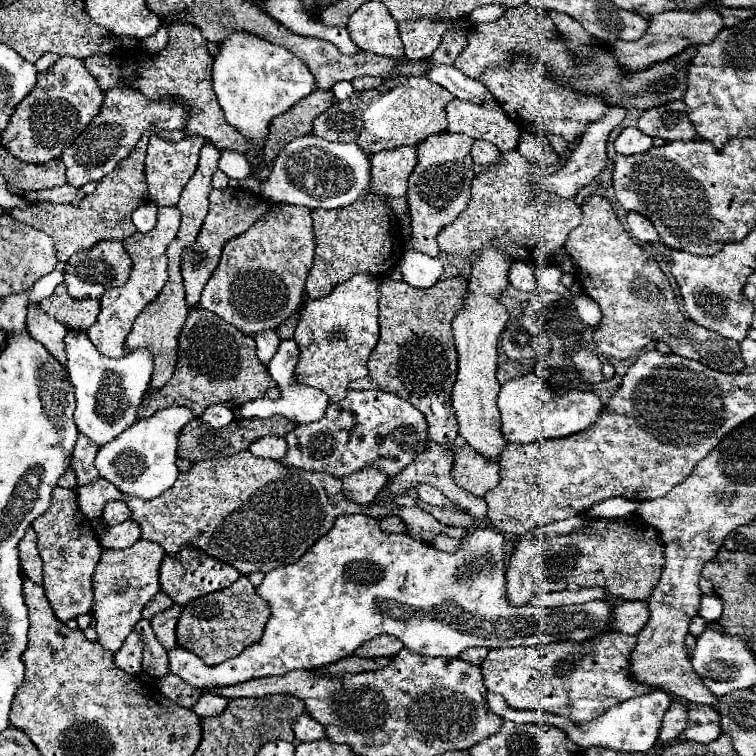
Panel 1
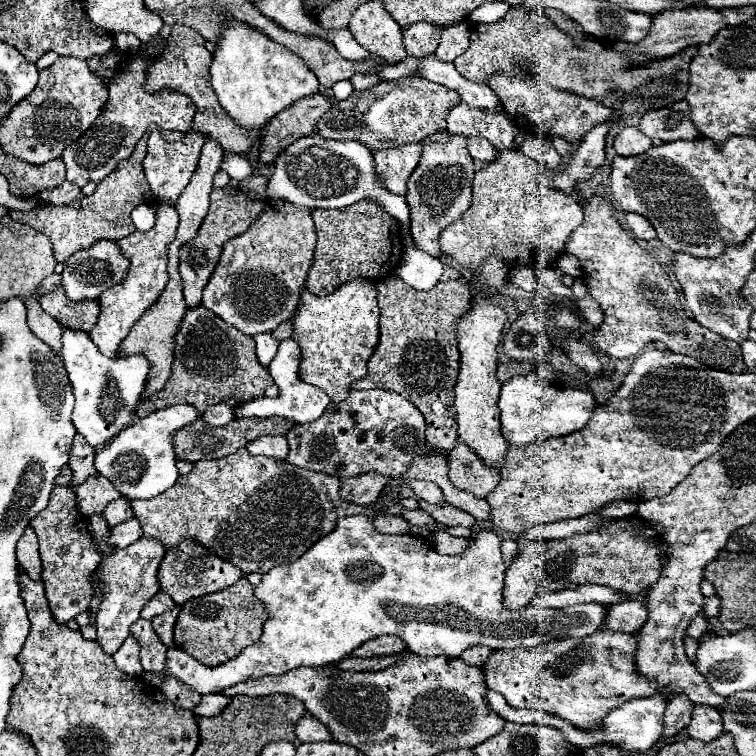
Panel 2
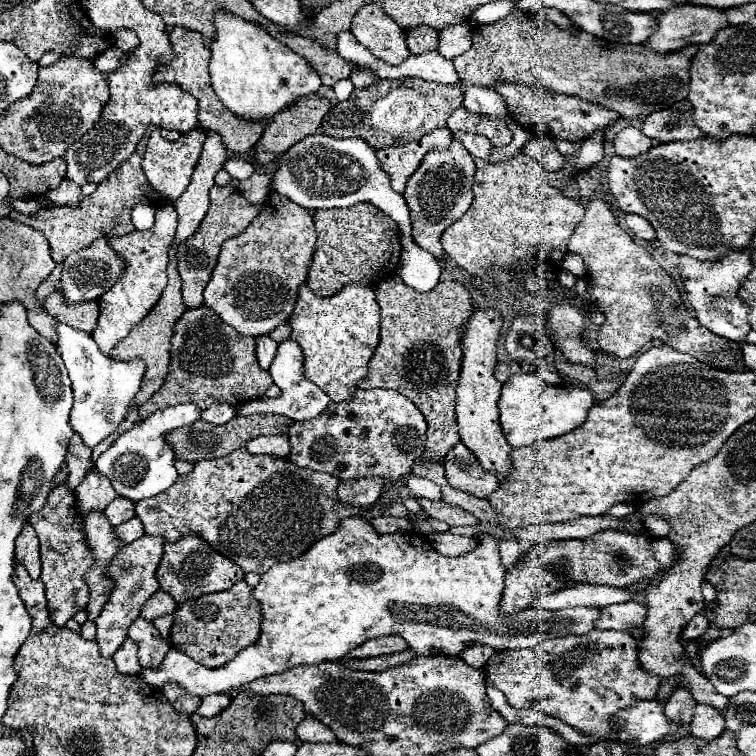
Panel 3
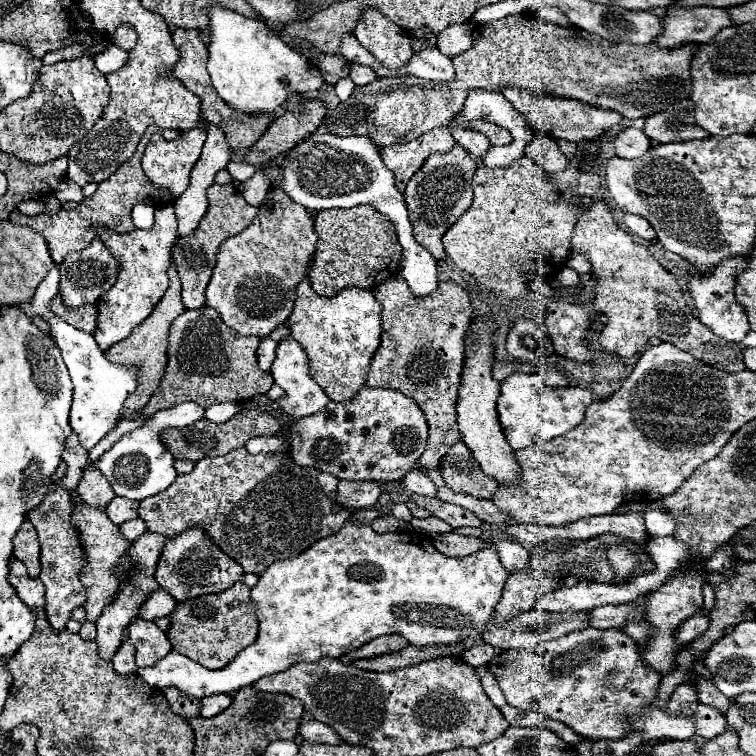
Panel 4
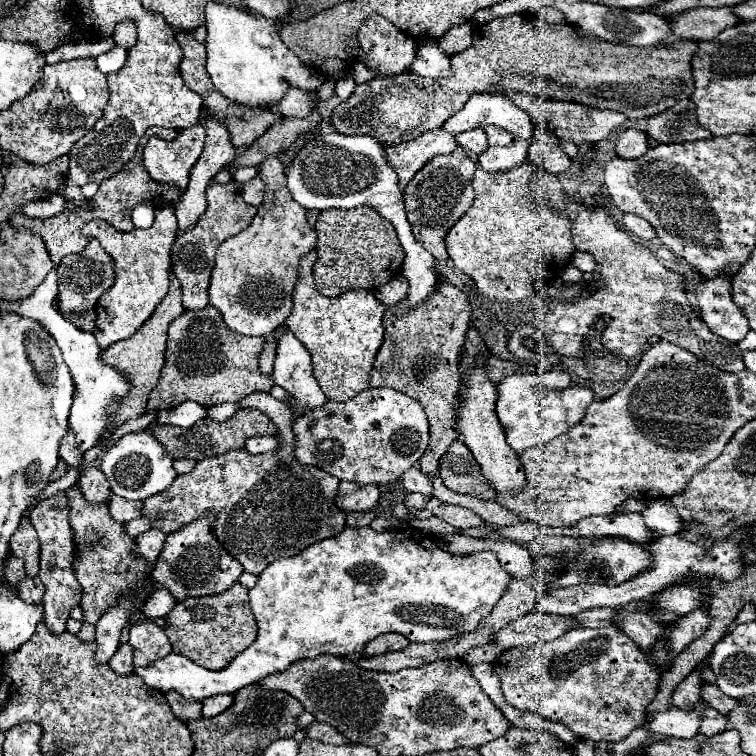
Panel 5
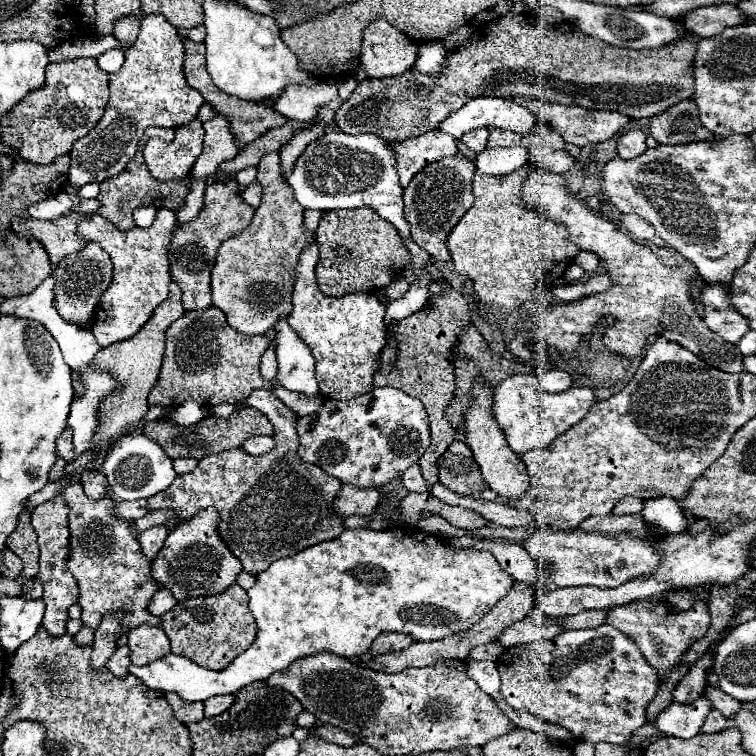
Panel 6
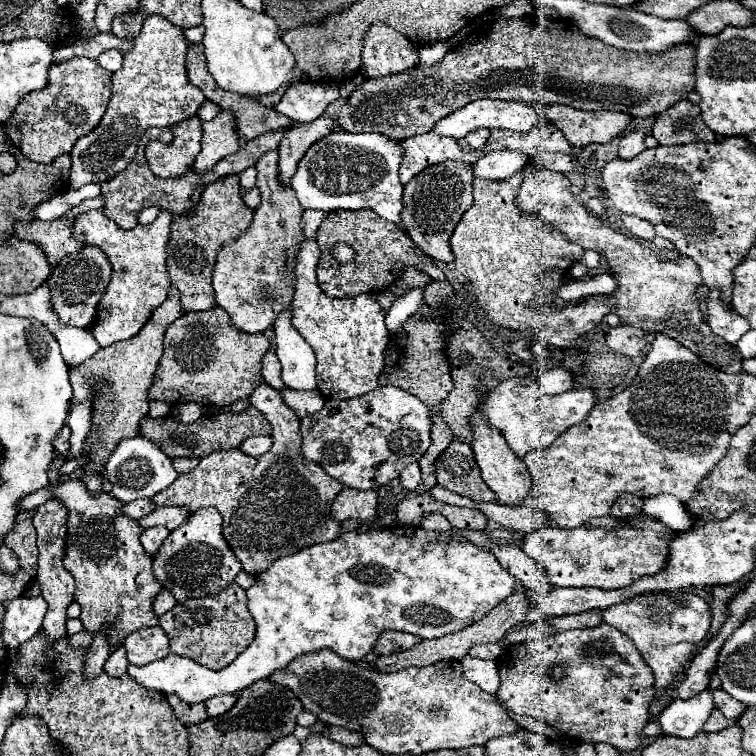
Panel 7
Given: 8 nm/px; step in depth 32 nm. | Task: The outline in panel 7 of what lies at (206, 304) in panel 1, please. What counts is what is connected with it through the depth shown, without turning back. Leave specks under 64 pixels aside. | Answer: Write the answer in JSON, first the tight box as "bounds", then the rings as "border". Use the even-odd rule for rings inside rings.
{"bounds":[212,152,304,334],"border":[[[266,152],[260,156],[258,188],[262,194],[262,204],[254,212],[250,228],[234,242],[228,242],[218,252],[218,262],[212,274],[212,288],[216,294],[216,304],[230,314],[236,328],[258,334],[272,328],[276,316],[290,308],[294,294],[294,264],[300,242],[304,240],[300,218],[302,206],[298,204],[292,188],[280,188],[278,184],[278,152]]]}

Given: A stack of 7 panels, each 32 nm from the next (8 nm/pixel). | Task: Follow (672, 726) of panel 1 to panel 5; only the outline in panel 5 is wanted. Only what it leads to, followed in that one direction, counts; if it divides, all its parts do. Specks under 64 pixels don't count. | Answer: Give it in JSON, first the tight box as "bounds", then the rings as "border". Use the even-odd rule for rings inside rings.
{"bounds":[672,670,704,708],"border":[[[694,670],[690,672],[674,690],[674,696],[672,696],[672,706],[678,706],[678,708],[694,708],[696,702],[700,700],[700,684],[704,684],[704,678],[700,674],[700,670]]]}

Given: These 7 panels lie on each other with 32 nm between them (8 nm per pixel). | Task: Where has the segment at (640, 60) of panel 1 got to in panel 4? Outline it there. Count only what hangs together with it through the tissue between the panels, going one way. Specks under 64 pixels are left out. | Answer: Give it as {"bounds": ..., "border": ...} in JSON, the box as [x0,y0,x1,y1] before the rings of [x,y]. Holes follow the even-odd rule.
{"bounds":[656,8,732,48],"border":[[[678,8],[664,16],[664,34],[656,40],[660,48],[674,48],[684,42],[710,42],[722,28],[732,26],[726,8]]]}

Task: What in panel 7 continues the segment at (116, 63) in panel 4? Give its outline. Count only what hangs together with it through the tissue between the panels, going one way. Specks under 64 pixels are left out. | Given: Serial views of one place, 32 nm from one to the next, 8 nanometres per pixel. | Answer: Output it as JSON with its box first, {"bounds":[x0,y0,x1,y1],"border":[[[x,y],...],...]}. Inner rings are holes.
{"bounds":[100,50,122,72],"border":[[[106,50],[100,56],[100,64],[102,68],[106,68],[108,72],[116,72],[122,66],[122,54],[118,50]]]}

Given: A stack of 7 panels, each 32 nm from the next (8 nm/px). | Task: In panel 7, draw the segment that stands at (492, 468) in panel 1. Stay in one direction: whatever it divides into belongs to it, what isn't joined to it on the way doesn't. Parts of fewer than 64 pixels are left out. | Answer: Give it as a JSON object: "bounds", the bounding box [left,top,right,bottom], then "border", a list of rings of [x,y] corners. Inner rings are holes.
{"bounds":[436,440,496,502],"border":[[[454,440],[436,458],[436,478],[442,488],[448,488],[460,496],[468,496],[476,502],[496,500],[480,476],[472,446],[460,440]]]}

